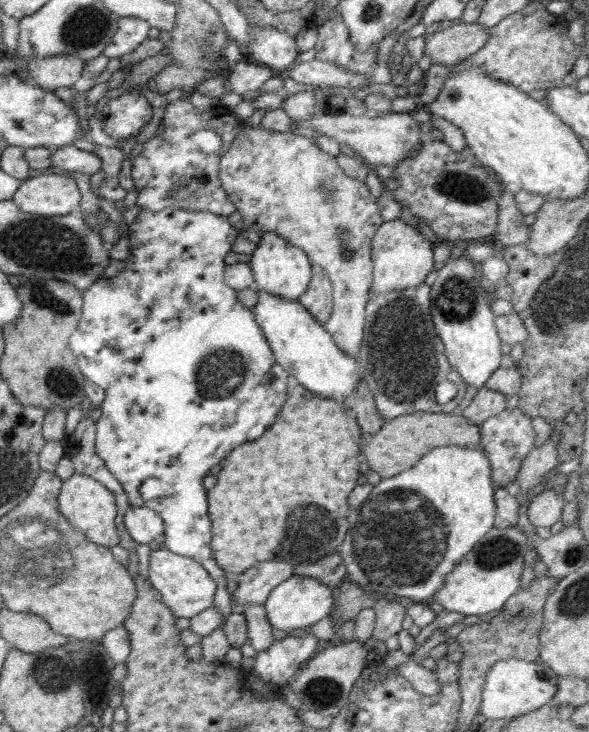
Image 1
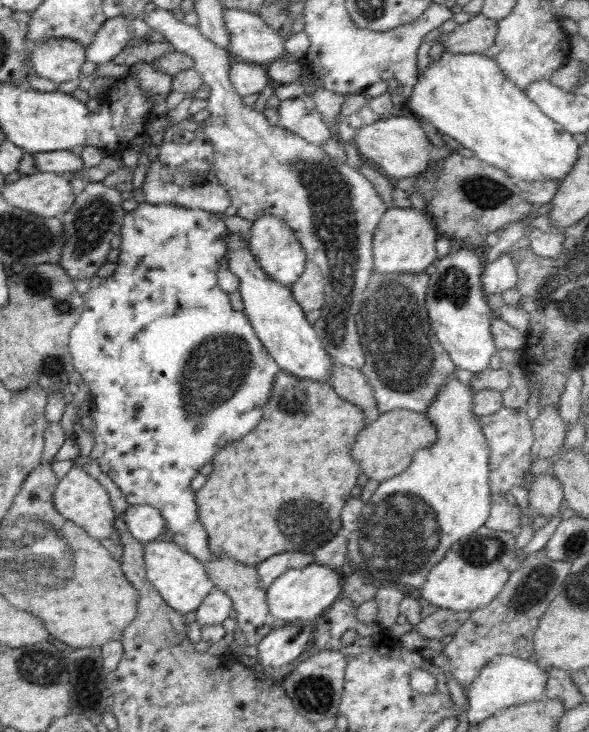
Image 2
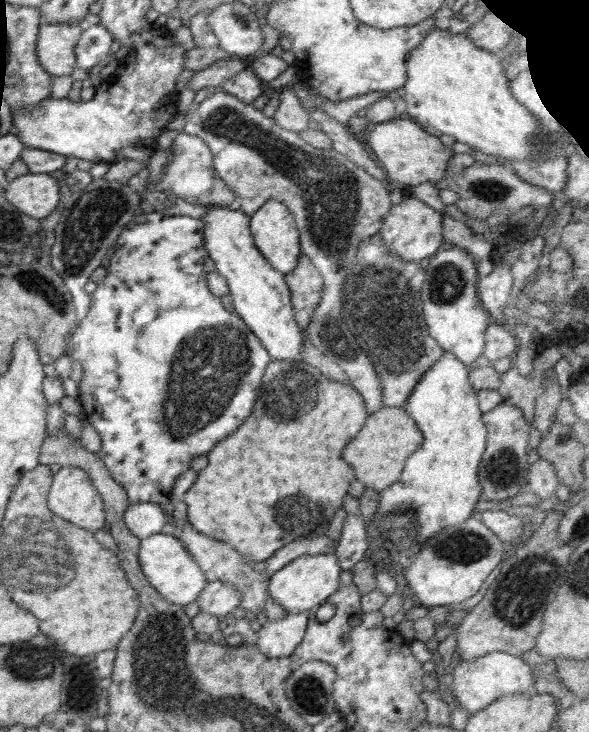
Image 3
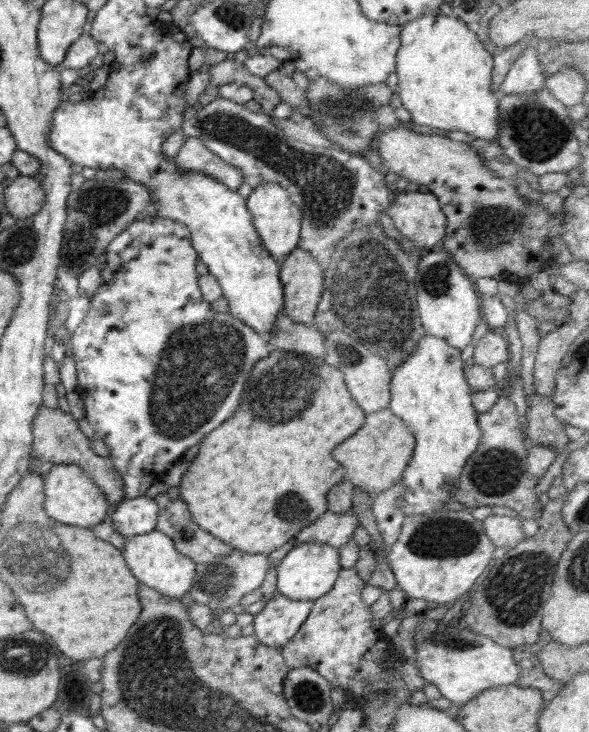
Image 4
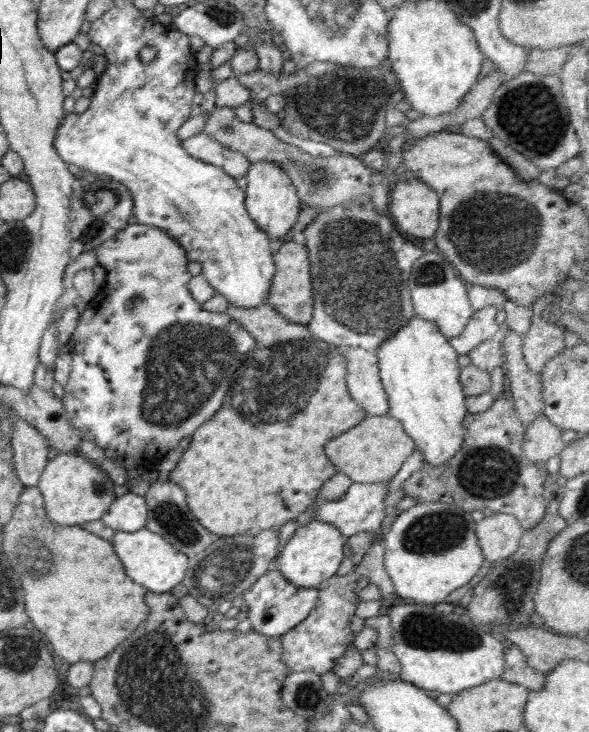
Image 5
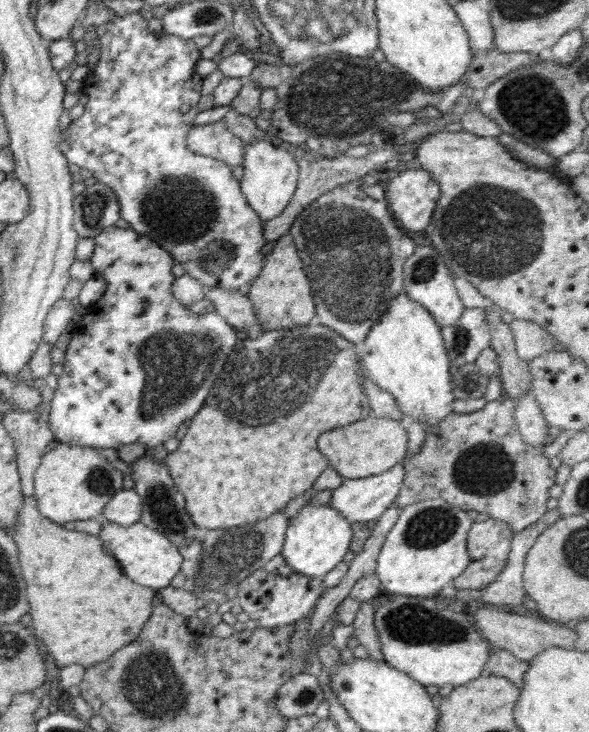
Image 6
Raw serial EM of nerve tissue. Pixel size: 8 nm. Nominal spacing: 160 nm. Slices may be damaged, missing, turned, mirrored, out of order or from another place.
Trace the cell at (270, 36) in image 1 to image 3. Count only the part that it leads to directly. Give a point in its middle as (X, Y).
(238, 30)

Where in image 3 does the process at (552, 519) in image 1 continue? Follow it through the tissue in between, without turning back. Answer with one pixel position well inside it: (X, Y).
(543, 479)

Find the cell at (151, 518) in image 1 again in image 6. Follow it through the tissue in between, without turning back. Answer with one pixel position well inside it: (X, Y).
(125, 509)

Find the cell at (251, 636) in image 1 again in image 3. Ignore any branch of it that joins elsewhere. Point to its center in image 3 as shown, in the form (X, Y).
(221, 564)

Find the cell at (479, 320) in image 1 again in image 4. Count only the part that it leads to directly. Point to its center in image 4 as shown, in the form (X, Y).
(450, 308)

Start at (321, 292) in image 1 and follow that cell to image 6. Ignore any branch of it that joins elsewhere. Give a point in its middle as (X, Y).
(282, 295)

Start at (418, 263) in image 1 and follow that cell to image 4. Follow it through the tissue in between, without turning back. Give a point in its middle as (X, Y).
(417, 215)

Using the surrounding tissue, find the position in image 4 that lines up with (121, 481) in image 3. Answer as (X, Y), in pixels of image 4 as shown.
(121, 481)

